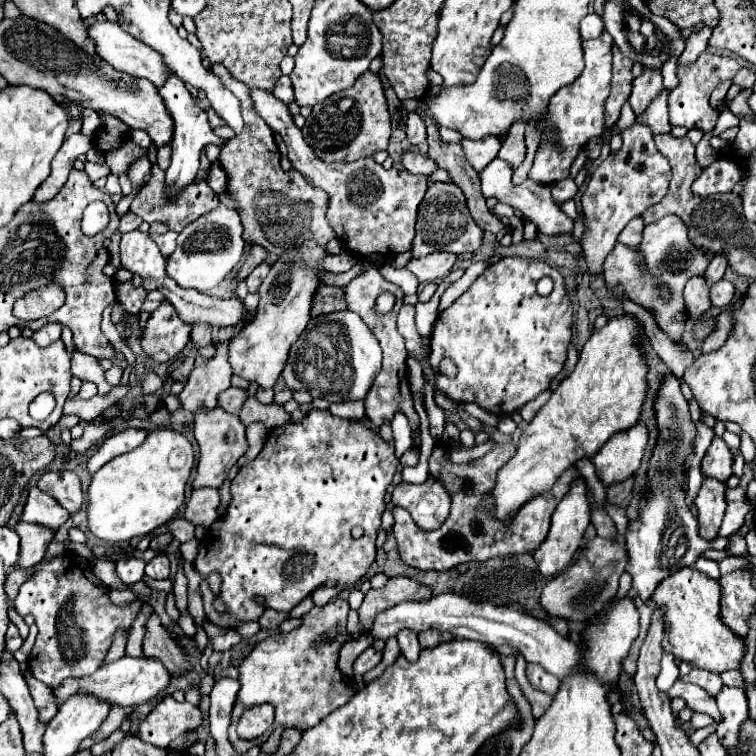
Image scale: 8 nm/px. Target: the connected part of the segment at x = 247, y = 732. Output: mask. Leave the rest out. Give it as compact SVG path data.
M256 705L244 711L238 723L238 735L244 739L260 737L274 723L274 707L272 705Z

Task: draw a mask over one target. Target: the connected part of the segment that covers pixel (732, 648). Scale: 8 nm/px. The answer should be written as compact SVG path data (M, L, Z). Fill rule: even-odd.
M680 569L664 579L656 593L652 595L656 605L664 605L664 641L662 647L666 653L672 653L676 659L690 663L692 667L724 673L730 669L740 669L744 657L744 637L732 633L720 617L720 585L718 581L702 575L700 571Z

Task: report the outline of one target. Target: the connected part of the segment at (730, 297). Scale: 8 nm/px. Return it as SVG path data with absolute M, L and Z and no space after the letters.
M726 279L718 281L716 285L710 287L710 299L712 299L712 305L714 307L728 307L732 301L734 301L734 285Z

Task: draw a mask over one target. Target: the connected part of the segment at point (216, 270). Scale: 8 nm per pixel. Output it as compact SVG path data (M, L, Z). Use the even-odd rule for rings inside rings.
M220 203L216 209L204 213L196 221L188 223L184 231L178 235L178 245L176 251L168 257L166 271L180 287L192 287L196 291L208 293L210 289L218 287L238 265L242 251L244 251L244 227L240 221L240 215Z

